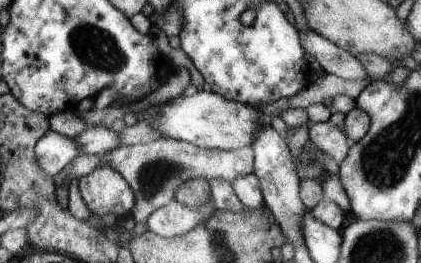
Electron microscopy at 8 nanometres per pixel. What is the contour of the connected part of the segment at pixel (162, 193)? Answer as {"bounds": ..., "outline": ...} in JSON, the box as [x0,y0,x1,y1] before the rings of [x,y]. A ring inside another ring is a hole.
{"bounds":[63,137,255,226],"outline":[[[163,137],[150,144],[119,146],[108,154],[101,156],[80,153],[63,170],[69,173],[68,180],[70,184],[73,178],[77,178],[79,181],[84,175],[90,174],[104,165],[113,166],[132,186],[136,197],[132,214],[134,220],[144,226],[147,217],[156,209],[166,206],[174,198],[177,188],[187,180],[197,178],[222,179],[233,184],[240,176],[254,173],[255,153],[251,146],[239,148],[238,150],[216,150]]]}

